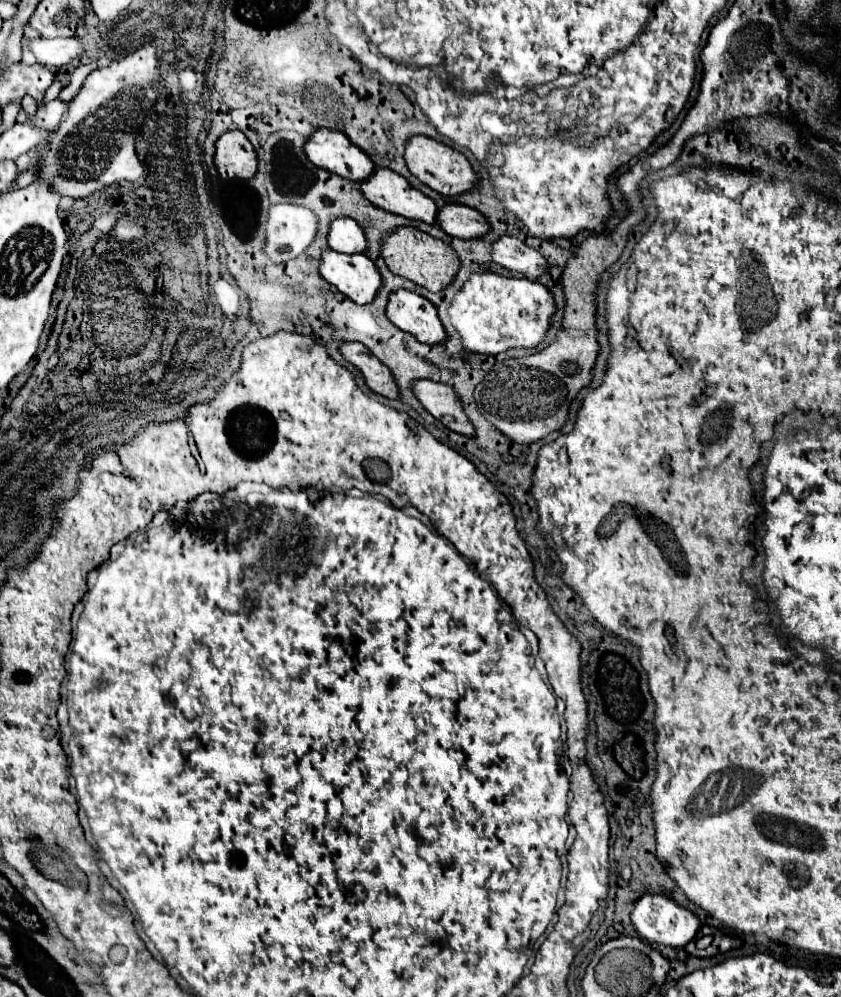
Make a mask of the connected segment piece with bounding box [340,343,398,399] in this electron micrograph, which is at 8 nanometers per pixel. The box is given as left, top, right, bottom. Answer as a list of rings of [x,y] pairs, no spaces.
[[[340,343],[340,353],[364,375],[366,385],[374,393],[380,393],[388,399],[398,399],[398,387],[392,373],[362,343]]]

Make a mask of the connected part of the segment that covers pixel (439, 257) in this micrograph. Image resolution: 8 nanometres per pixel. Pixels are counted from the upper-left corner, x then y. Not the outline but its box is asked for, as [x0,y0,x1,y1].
[382,227,458,291]

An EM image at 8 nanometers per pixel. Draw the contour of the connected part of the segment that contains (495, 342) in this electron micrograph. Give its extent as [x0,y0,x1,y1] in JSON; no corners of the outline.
[448,273,554,355]

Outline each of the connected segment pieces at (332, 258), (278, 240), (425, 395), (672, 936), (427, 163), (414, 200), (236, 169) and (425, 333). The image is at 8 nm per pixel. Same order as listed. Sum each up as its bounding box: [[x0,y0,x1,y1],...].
[[318,249,380,303],[264,205,318,263],[412,379,474,435],[630,895,700,947],[404,135,476,195],[358,169,436,223],[214,129,256,179],[386,289,446,345]]

